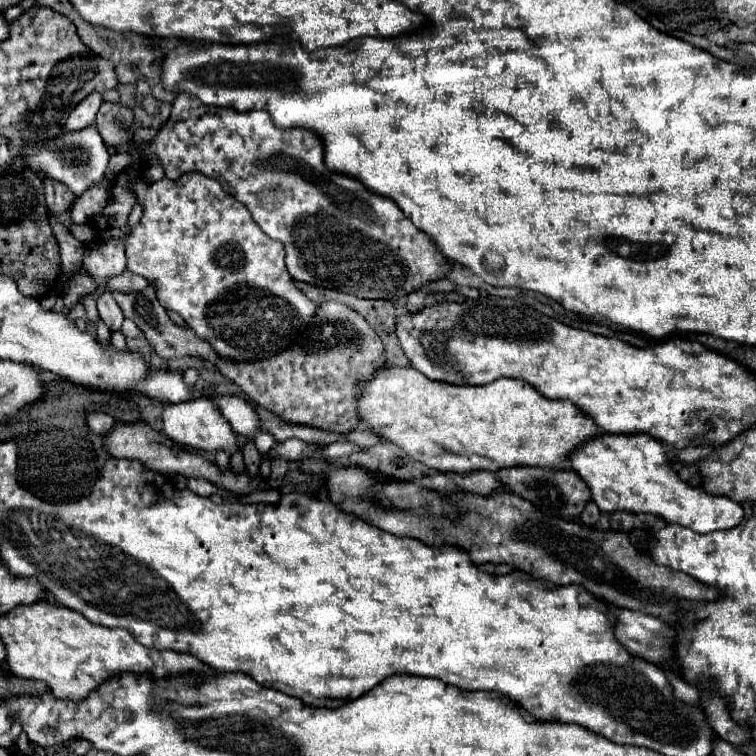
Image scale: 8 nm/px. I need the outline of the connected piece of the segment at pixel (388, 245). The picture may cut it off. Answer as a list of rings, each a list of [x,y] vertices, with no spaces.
[[[184,92],[180,94],[180,98],[174,100],[172,106],[172,114],[168,118],[168,122],[164,124],[164,128],[158,132],[158,136],[152,140],[152,144],[144,150],[138,146],[132,146],[130,152],[134,154],[134,158],[138,162],[148,162],[154,156],[160,158],[166,176],[170,180],[178,180],[182,174],[186,172],[202,172],[214,180],[218,180],[222,184],[222,188],[234,196],[236,200],[240,200],[254,216],[254,222],[274,240],[280,240],[286,248],[286,266],[288,272],[294,280],[300,282],[308,282],[314,286],[322,286],[322,288],[330,288],[330,290],[338,290],[338,292],[346,292],[358,298],[366,298],[366,300],[400,300],[416,290],[420,290],[422,286],[436,282],[440,278],[446,276],[446,272],[450,270],[450,262],[448,258],[442,256],[442,252],[436,252],[436,244],[432,244],[432,238],[426,236],[424,232],[416,230],[414,232],[414,224],[404,216],[404,212],[400,212],[398,204],[394,204],[394,200],[388,200],[386,196],[376,196],[374,192],[368,192],[368,188],[364,188],[358,180],[352,180],[350,176],[340,176],[336,172],[328,172],[328,168],[324,168],[324,148],[320,148],[320,140],[316,140],[316,136],[312,136],[312,132],[308,132],[306,128],[276,128],[276,124],[272,124],[272,118],[268,118],[268,112],[236,112],[232,106],[206,106],[200,104],[200,100],[196,100],[194,96],[186,96]]]

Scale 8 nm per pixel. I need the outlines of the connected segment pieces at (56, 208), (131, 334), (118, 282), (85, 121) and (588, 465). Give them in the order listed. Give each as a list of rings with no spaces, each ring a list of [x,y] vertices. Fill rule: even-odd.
[[[44,180],[44,190],[46,190],[46,206],[50,214],[60,216],[60,222],[70,230],[72,220],[68,220],[68,208],[72,206],[72,200],[76,196],[56,180]]]
[[[128,318],[124,319],[124,322],[121,326],[121,331],[126,339],[139,340],[144,338],[144,335],[140,329],[138,329],[136,324]]]
[[[124,272],[116,278],[110,278],[108,284],[110,284],[110,290],[122,290],[122,292],[140,292],[148,286],[148,282],[142,276],[136,276],[132,272]]]
[[[96,92],[96,94],[92,94],[92,96],[86,96],[86,98],[72,110],[72,114],[68,116],[68,120],[66,120],[66,130],[72,132],[72,130],[82,130],[82,128],[86,128],[86,126],[92,126],[100,104],[102,104],[102,94]]]
[[[602,434],[596,440],[590,440],[584,446],[580,446],[570,456],[570,462],[572,462],[570,464],[572,470],[576,470],[576,474],[580,474],[584,478],[584,482],[590,486],[592,500],[596,502],[600,512],[626,510],[626,512],[634,512],[634,514],[642,514],[642,512],[654,514],[654,516],[664,518],[668,524],[680,524],[694,532],[700,532],[700,534],[706,534],[712,530],[734,528],[744,518],[742,506],[732,502],[730,498],[726,498],[726,504],[724,504],[720,496],[706,492],[702,486],[690,486],[688,482],[680,480],[678,472],[672,470],[672,464],[666,456],[666,448],[662,446],[662,442],[654,440],[648,434]]]

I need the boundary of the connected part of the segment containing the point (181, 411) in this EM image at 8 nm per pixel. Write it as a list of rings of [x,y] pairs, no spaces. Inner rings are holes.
[[[194,400],[194,402],[182,402],[182,404],[166,404],[164,406],[164,434],[174,440],[176,444],[190,446],[194,450],[210,450],[220,452],[224,450],[228,456],[240,450],[236,434],[232,432],[230,424],[222,418],[222,414],[212,406],[210,400]]]

